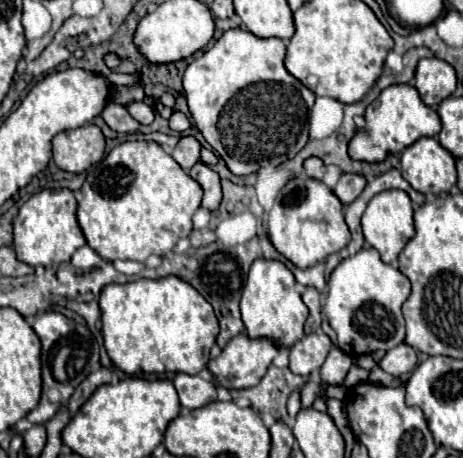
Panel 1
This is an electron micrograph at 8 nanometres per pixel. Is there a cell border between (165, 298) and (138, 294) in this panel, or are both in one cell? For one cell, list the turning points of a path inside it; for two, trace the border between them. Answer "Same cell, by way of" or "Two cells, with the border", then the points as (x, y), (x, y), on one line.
Same cell, by way of (152, 298)

